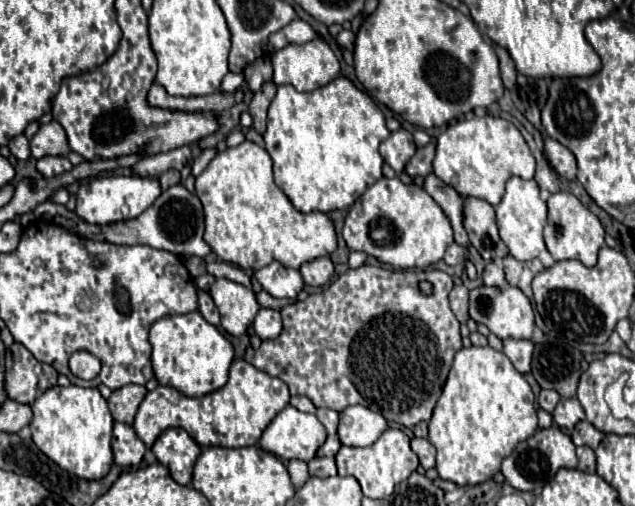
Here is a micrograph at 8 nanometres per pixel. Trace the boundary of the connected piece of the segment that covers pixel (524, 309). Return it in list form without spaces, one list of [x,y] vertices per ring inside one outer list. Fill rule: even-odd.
[[[480,286],[470,290],[470,316],[478,324],[486,324],[490,332],[494,332],[500,340],[516,338],[516,340],[532,340],[536,322],[534,322],[534,310],[530,300],[524,296],[522,290],[508,286],[508,288],[490,288]]]

